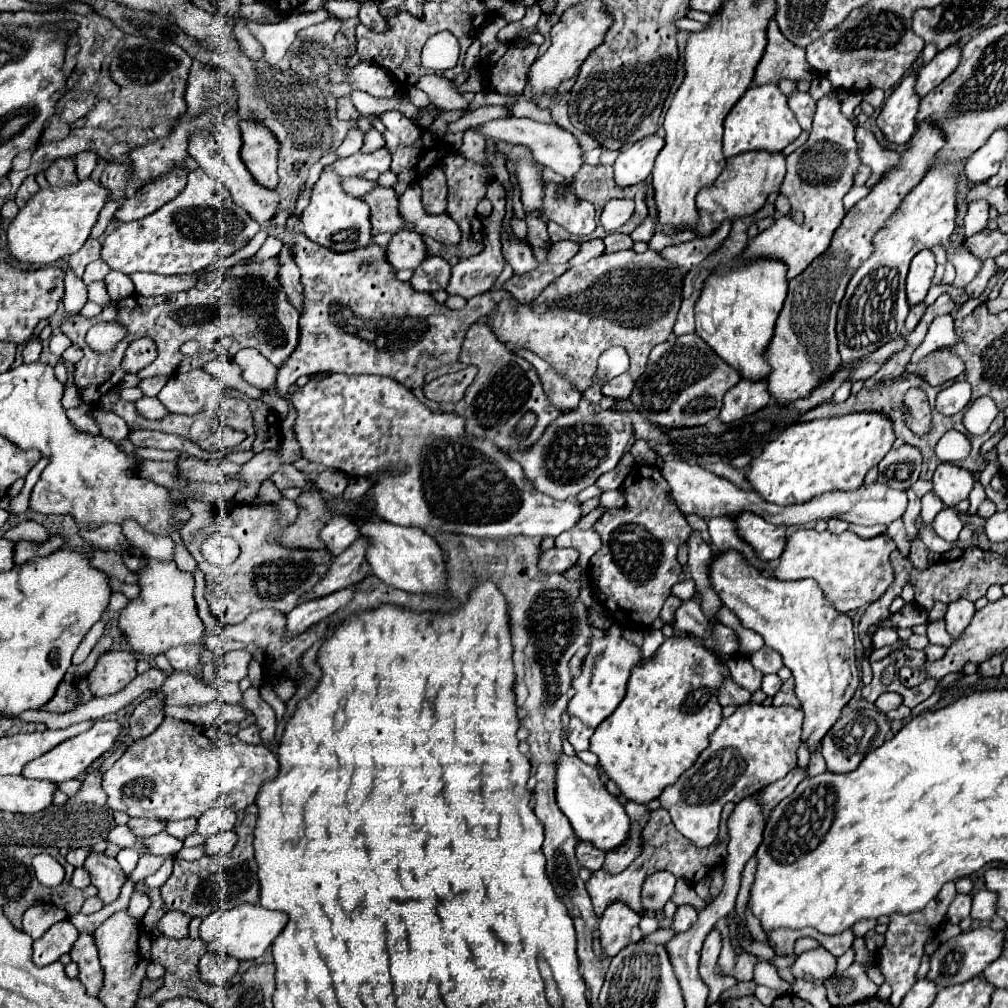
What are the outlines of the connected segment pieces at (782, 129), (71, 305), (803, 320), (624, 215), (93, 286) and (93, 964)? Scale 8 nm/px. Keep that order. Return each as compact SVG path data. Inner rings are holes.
M777 84L751 86L741 100L731 108L725 118L725 136L723 136L723 154L727 158L737 156L749 150L769 150L779 152L789 142L793 142L801 134L801 126L795 120L795 114L787 106L785 94Z
M69 268L65 276L65 294L63 294L63 306L67 316L78 313L87 302L87 286L81 278L75 276L75 272Z
M923 120L899 154L899 164L885 172L879 184L875 184L871 192L845 214L843 224L835 230L833 240L823 256L815 258L813 264L803 270L803 274L795 276L795 280L789 282L787 300L777 318L773 338L763 354L765 362L771 368L767 380L775 402L787 404L787 400L807 396L807 392L811 392L815 384L821 384L821 380L825 380L835 372L835 368L839 368L841 360L835 338L835 322L847 284L855 270L867 260L867 256L873 254L875 234L885 228L891 216L897 214L903 198L911 192L911 188L915 188L923 180L927 168L931 168L943 144L943 130L939 130L935 122Z
M612 199L604 207L601 214L601 223L605 229L614 231L622 225L632 216L635 209L633 200Z
M97 280L97 282L91 282L91 284L89 284L89 300L97 302L97 304L101 304L101 306L107 306L109 294L107 294L105 280Z
M79 934L77 938L77 944L71 948L71 960L79 966L79 980L85 984L87 988L87 994L89 996L97 996L103 988L103 968L99 964L99 958L97 958L97 946L93 942L93 936L91 934Z

